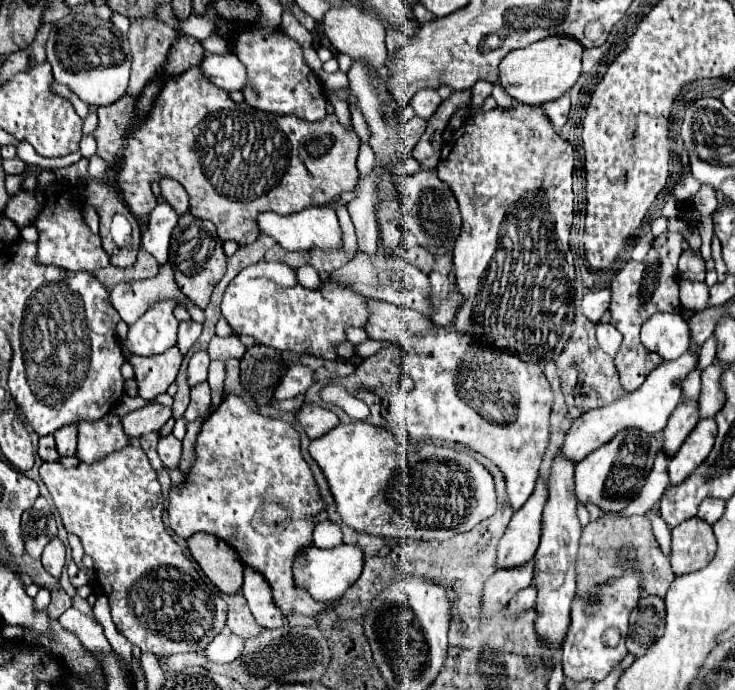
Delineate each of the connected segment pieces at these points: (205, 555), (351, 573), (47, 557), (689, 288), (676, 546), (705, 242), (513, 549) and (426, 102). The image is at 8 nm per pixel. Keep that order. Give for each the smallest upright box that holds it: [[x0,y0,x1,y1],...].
[[186,533,244,593],[292,543,364,605],[42,537,66,577],[680,279,708,313],[668,517,716,575],[698,217,714,262],[496,481,548,569],[412,87,440,119]]

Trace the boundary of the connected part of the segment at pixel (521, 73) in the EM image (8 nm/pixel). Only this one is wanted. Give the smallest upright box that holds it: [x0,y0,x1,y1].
[500,35,584,105]

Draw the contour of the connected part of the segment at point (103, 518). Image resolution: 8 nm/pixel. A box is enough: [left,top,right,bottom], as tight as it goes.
[40,445,226,657]

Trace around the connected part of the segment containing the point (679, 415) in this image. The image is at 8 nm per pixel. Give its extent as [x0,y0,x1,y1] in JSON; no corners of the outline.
[662,403,698,459]

